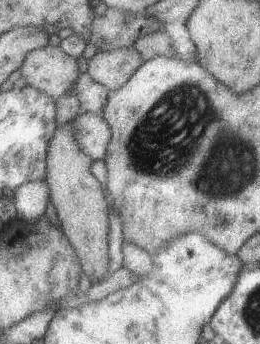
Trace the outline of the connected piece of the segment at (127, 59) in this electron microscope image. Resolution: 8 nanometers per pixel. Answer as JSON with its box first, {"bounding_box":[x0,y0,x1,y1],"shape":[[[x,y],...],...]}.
{"bounding_box":[88,47,146,91],"shape":[[[134,47],[102,51],[90,60],[88,72],[111,91],[122,88],[146,64],[144,55]]]}

